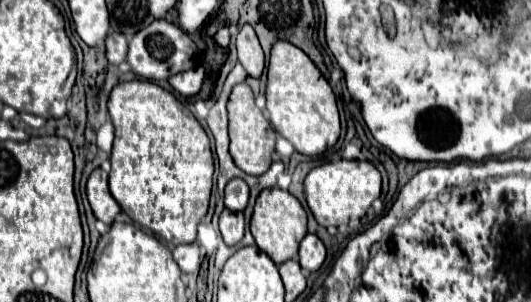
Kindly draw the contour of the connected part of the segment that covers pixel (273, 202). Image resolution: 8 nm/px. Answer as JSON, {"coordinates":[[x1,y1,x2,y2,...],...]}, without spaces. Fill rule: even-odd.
{"coordinates":[[278,187,264,189,264,191,260,191,260,195,256,199,256,205,254,205,252,219,250,219,250,231,256,239,256,245,276,265,280,265,288,259,296,259,298,245,300,245,302,237,306,235,306,211,292,193,282,191]]}

